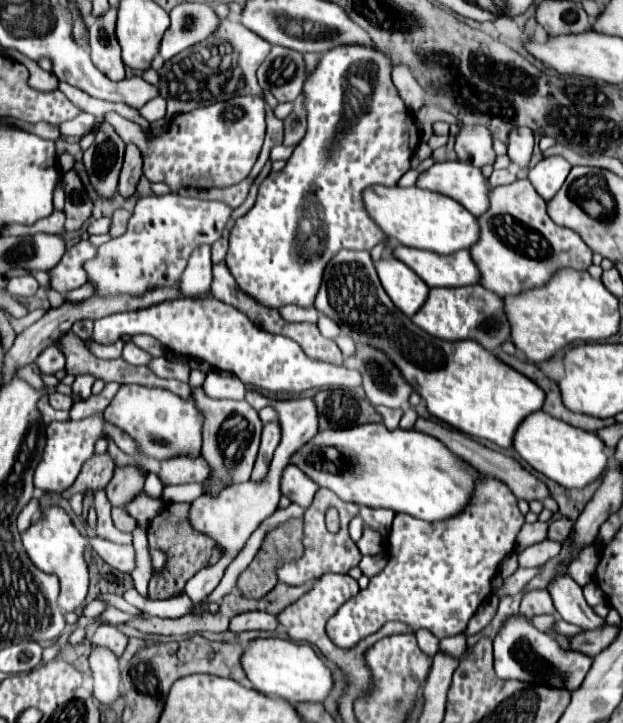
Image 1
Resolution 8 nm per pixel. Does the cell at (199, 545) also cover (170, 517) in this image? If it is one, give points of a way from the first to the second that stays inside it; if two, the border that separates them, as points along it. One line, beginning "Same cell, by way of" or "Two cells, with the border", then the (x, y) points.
Same cell, by way of (184, 534)

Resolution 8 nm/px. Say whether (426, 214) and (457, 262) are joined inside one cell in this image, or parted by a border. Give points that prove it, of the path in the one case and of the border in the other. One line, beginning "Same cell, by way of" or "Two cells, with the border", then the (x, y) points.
Two cells, with the border (396, 243), (406, 245), (406, 247), (439, 253), (441, 256), (448, 256), (461, 250), (469, 250)

